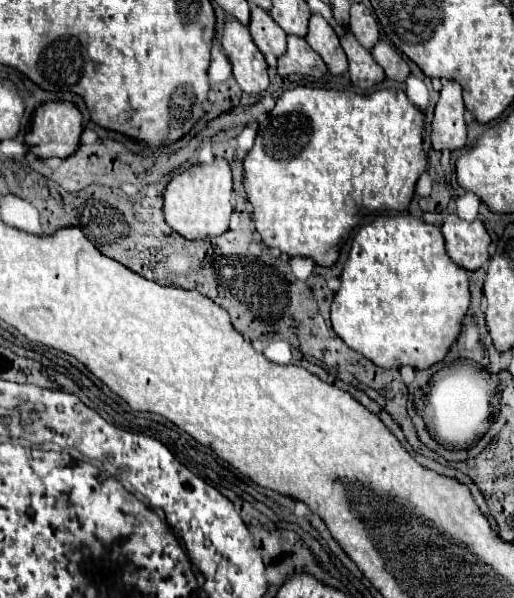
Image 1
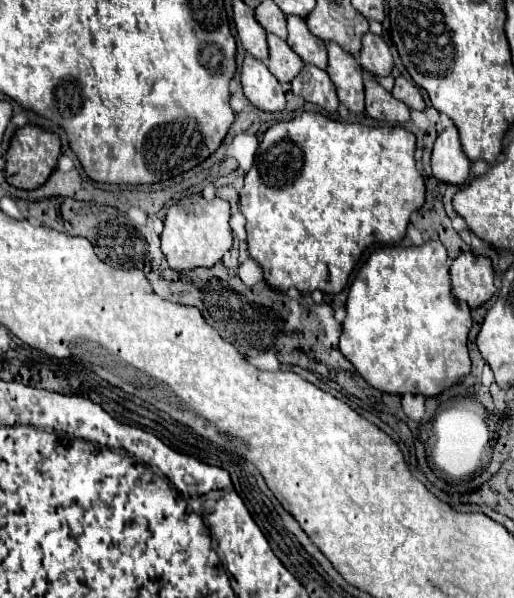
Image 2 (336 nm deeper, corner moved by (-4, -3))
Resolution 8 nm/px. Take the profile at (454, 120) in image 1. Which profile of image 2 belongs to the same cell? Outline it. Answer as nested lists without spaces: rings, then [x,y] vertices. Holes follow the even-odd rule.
[[[446,128],[434,142],[432,150],[432,174],[444,184],[462,186],[470,176],[470,160],[462,152],[458,130]]]

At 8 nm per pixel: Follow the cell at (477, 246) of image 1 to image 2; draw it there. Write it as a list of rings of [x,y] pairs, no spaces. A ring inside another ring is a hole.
[[[470,252],[460,254],[450,266],[450,276],[454,298],[466,302],[470,308],[480,308],[496,292],[494,270],[488,258]]]

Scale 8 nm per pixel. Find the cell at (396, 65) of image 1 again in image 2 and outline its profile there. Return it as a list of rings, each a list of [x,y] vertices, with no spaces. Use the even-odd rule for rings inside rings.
[[[404,76],[396,78],[392,96],[394,96],[396,100],[402,100],[402,102],[404,102],[408,108],[412,108],[412,110],[424,110],[424,108],[426,108],[424,98],[422,98],[418,86],[412,84],[412,82],[408,82]]]

